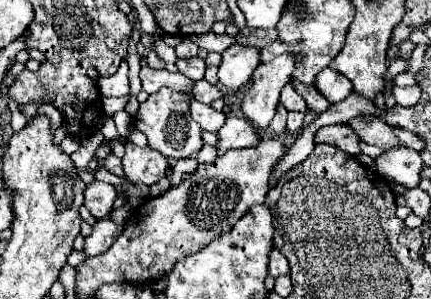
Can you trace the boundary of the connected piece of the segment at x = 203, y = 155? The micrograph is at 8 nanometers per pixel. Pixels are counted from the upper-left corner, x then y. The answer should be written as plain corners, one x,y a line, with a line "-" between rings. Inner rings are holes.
204,144
202,149
199,151
196,159
199,164
202,163
212,163
217,158
217,151
215,147

